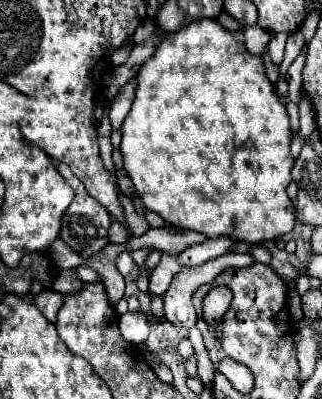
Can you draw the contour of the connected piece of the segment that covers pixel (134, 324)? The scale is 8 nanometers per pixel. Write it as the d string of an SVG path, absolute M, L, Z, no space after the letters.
M144 313L118 315L118 327L120 327L122 337L130 343L136 343L136 345L144 343L148 333L150 333L150 323L148 323Z

